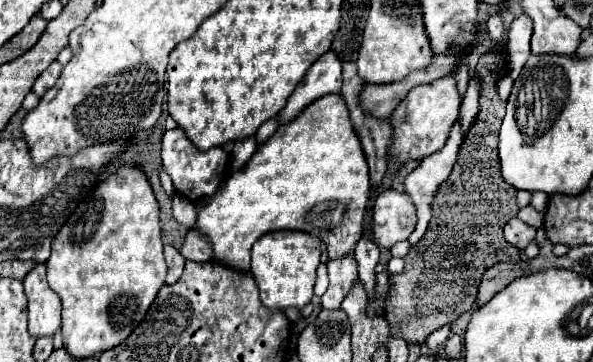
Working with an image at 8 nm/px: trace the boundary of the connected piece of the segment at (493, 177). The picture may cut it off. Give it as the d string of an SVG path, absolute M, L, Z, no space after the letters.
M490 51L480 55L478 65L474 69L474 75L478 77L480 85L480 111L470 127L470 131L464 137L464 143L460 145L458 151L458 161L454 167L454 173L450 181L446 181L434 195L432 201L432 219L428 225L428 231L424 237L410 247L408 255L404 257L404 271L400 275L392 275L390 283L390 295L388 295L388 309L386 309L386 319L390 323L390 333L394 337L402 337L406 343L422 343L432 331L454 323L462 313L468 313L474 307L476 291L482 279L482 273L500 263L500 261L512 261L520 263L520 249L510 245L502 237L502 229L506 221L516 217L518 213L518 201L516 201L516 189L508 187L504 183L504 177L500 175L500 161L498 161L498 129L504 117L504 103L500 101L496 93L498 79L508 73L508 65L500 59L500 67L492 63Z

